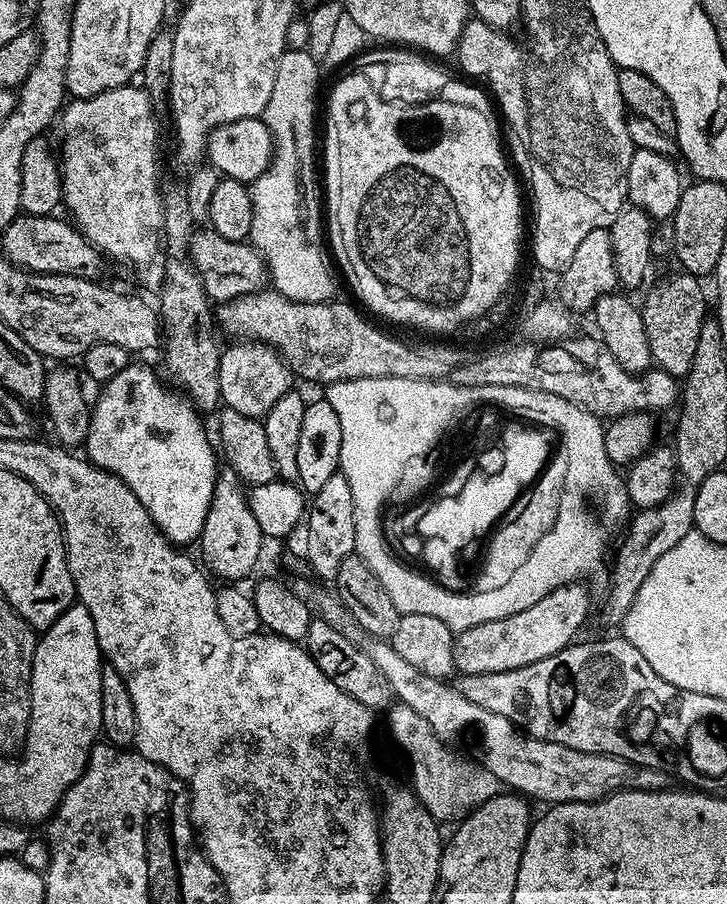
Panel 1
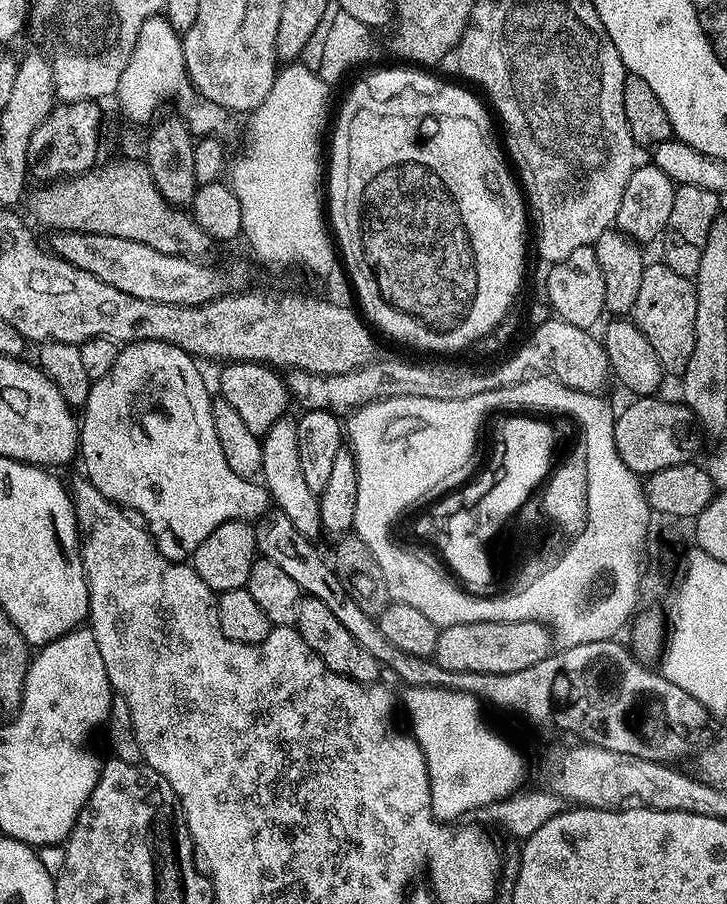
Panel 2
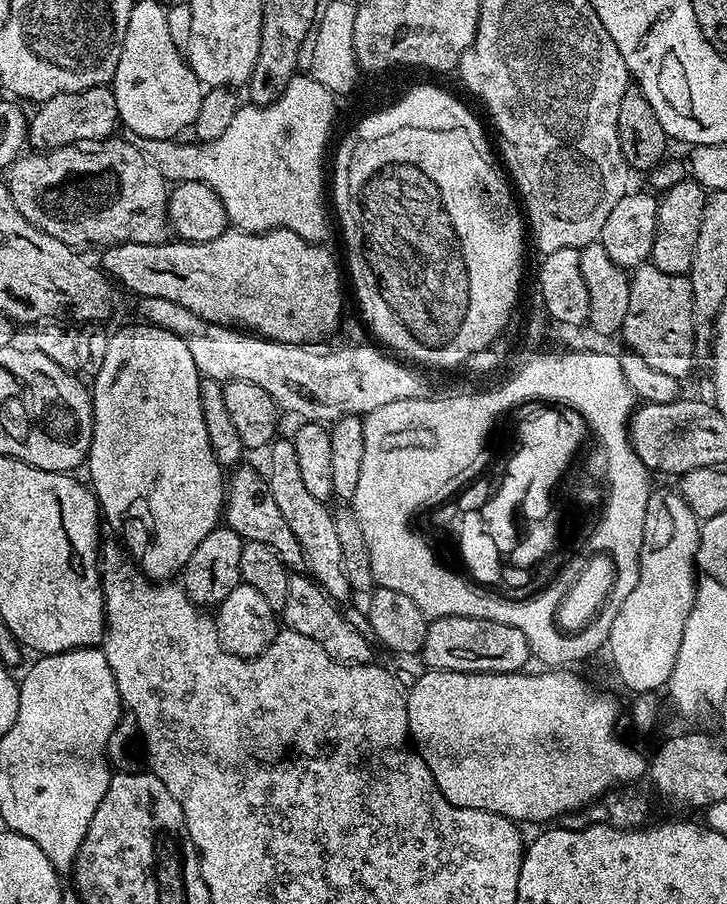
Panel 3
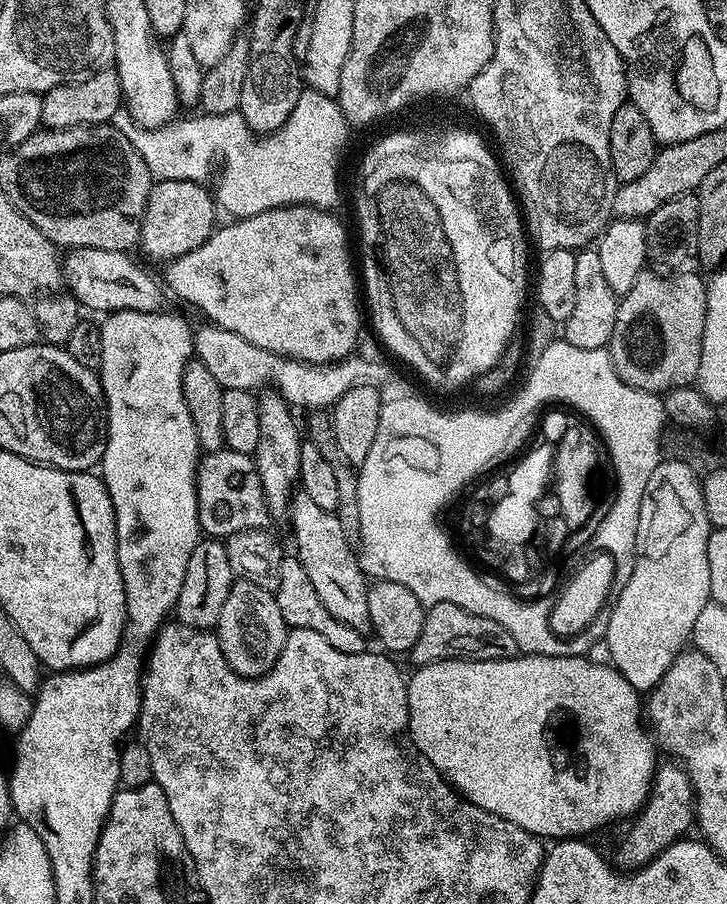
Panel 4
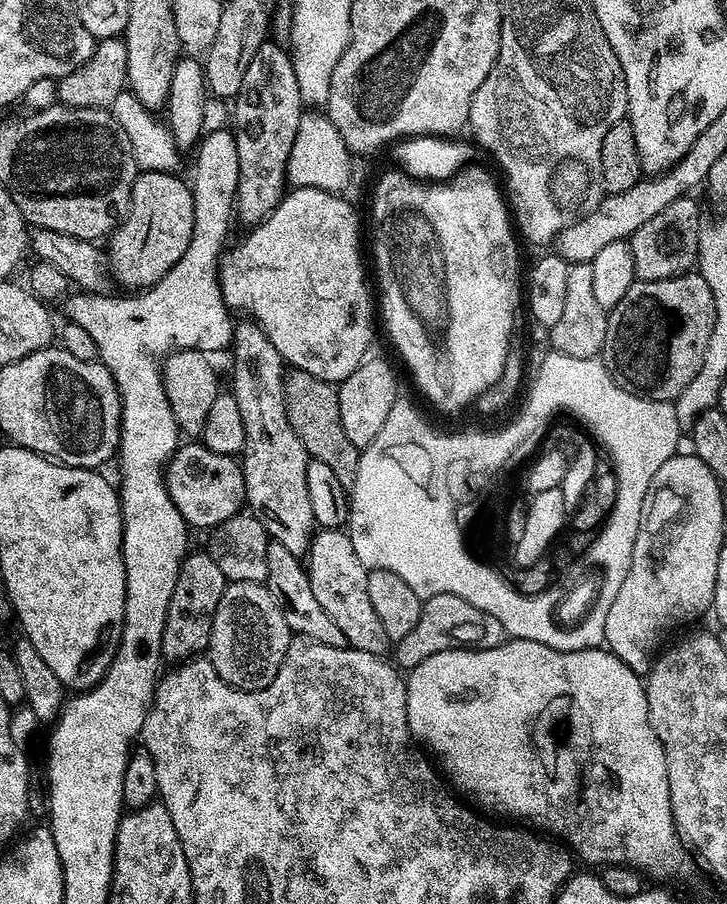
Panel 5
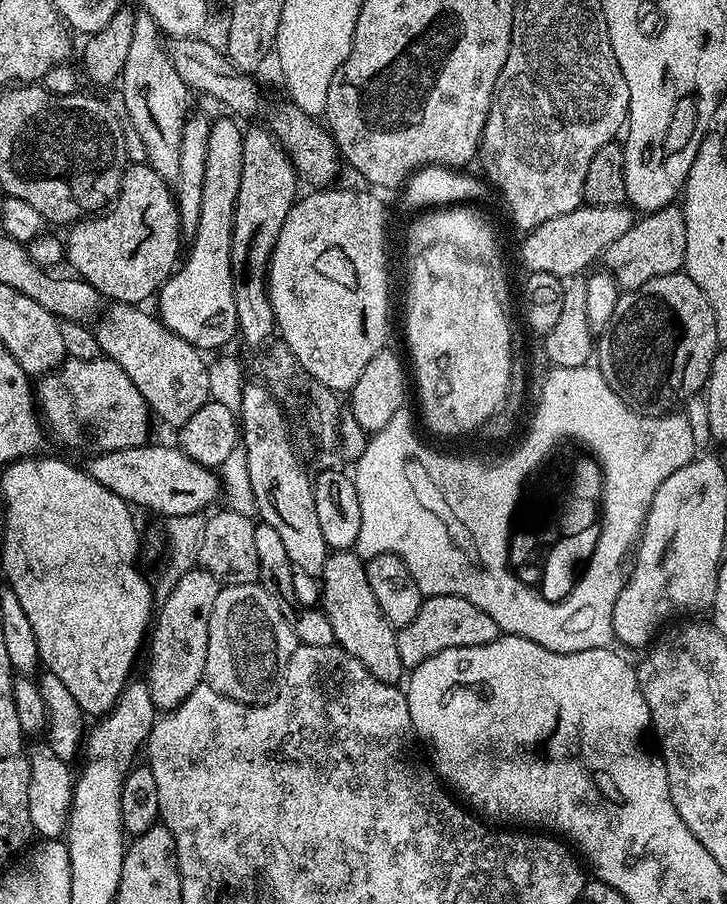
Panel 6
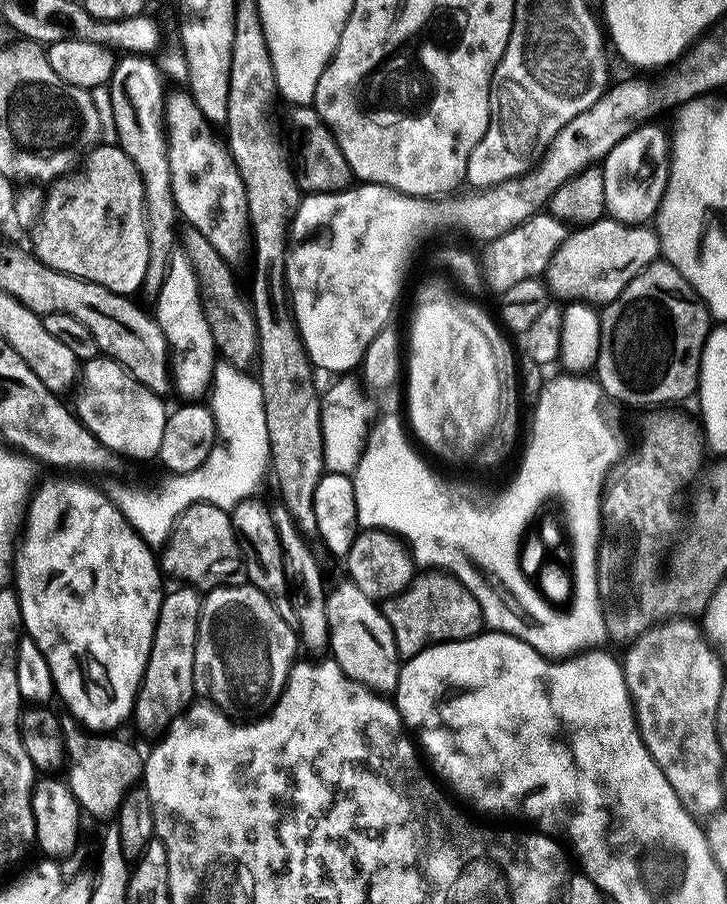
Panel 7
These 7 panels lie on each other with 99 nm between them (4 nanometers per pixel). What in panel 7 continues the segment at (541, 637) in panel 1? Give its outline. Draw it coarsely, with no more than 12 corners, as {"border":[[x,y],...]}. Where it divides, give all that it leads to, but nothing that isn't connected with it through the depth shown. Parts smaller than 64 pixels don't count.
{"border":[[443,570],[383,601],[401,661],[469,640],[480,603]]}

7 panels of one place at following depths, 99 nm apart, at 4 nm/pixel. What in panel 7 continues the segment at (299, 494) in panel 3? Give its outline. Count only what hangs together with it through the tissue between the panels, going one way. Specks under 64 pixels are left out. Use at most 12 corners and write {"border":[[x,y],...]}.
{"border":[[345,582],[327,593],[331,659],[395,693],[402,661],[381,605]]}

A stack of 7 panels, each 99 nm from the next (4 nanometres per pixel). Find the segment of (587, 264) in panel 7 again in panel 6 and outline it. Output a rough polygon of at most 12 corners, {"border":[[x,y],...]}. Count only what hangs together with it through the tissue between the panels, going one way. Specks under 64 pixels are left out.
{"border":[[683,207],[659,208],[609,245],[624,290],[681,271]]}

